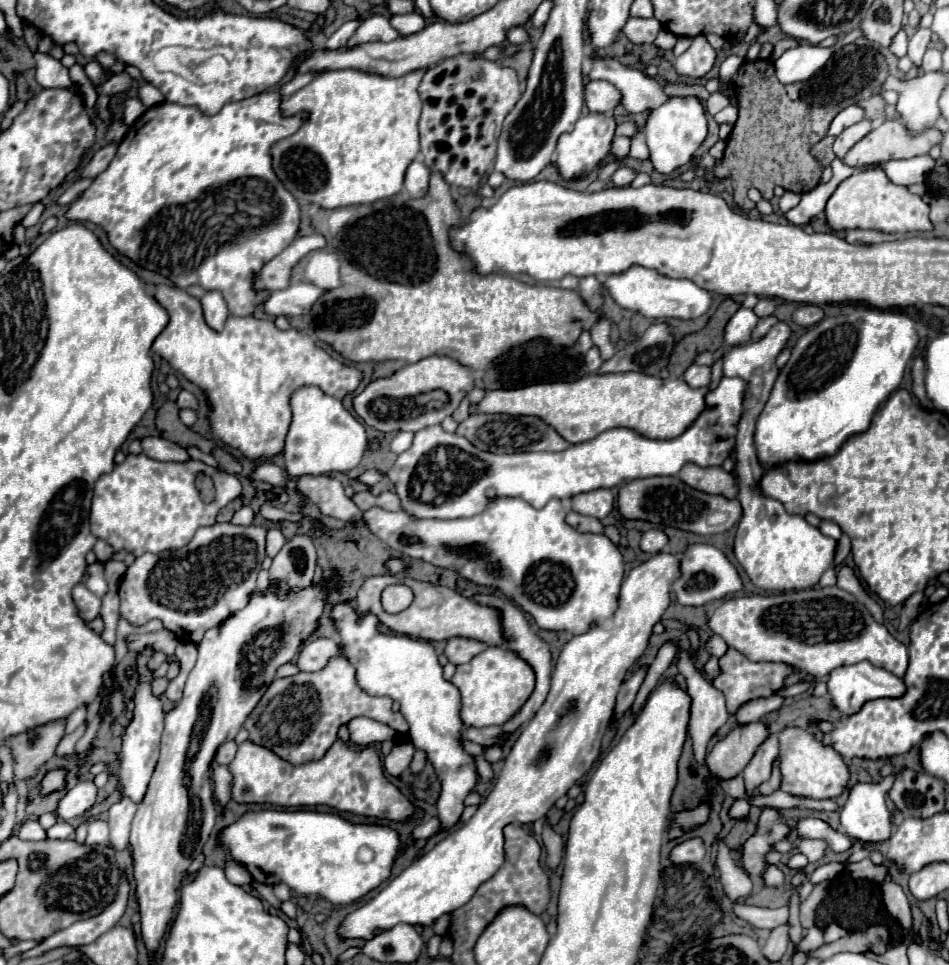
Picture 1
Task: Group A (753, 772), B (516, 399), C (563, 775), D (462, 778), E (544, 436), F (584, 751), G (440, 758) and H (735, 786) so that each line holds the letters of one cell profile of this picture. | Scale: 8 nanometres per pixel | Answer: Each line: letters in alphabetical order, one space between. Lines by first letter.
A
B
C F
D G
E
H

